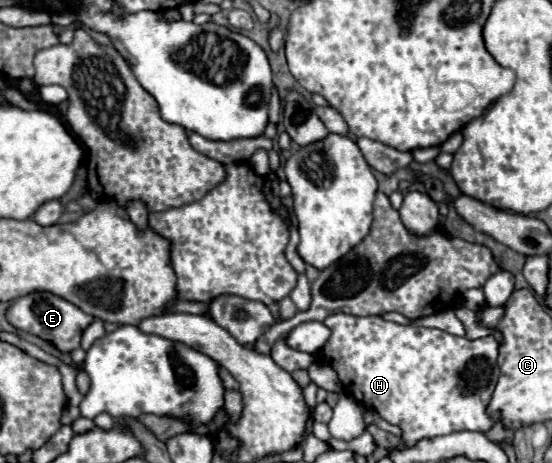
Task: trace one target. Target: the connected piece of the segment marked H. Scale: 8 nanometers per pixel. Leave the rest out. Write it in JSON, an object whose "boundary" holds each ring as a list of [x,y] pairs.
{"boundary":[[[332,314],[324,320],[324,324],[332,330],[332,336],[320,350],[320,358],[338,372],[344,390],[352,394],[362,406],[380,412],[380,416],[388,424],[400,426],[400,440],[404,442],[404,446],[416,446],[424,438],[436,438],[458,430],[486,434],[498,422],[498,416],[490,418],[486,412],[500,378],[498,342],[494,340],[494,336],[468,340],[464,336],[454,336],[438,328],[386,322],[380,316],[360,318],[348,314]]]}

